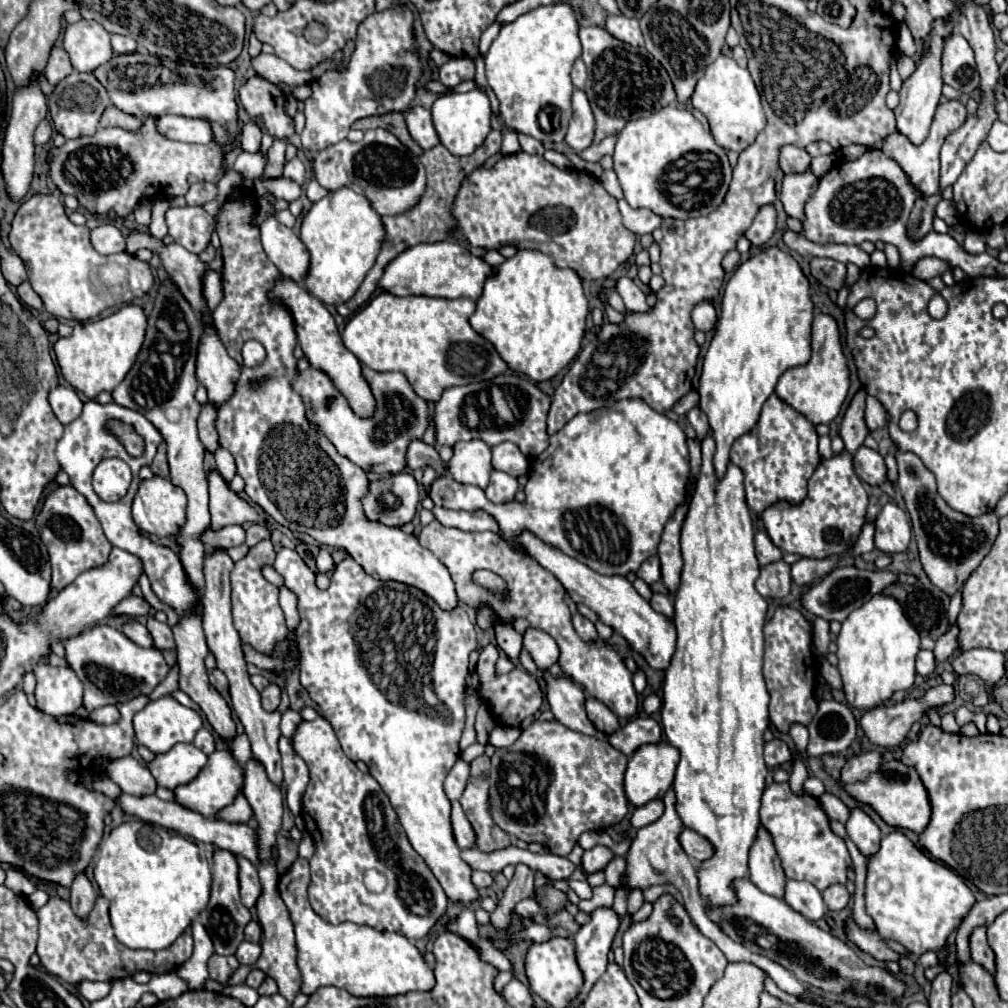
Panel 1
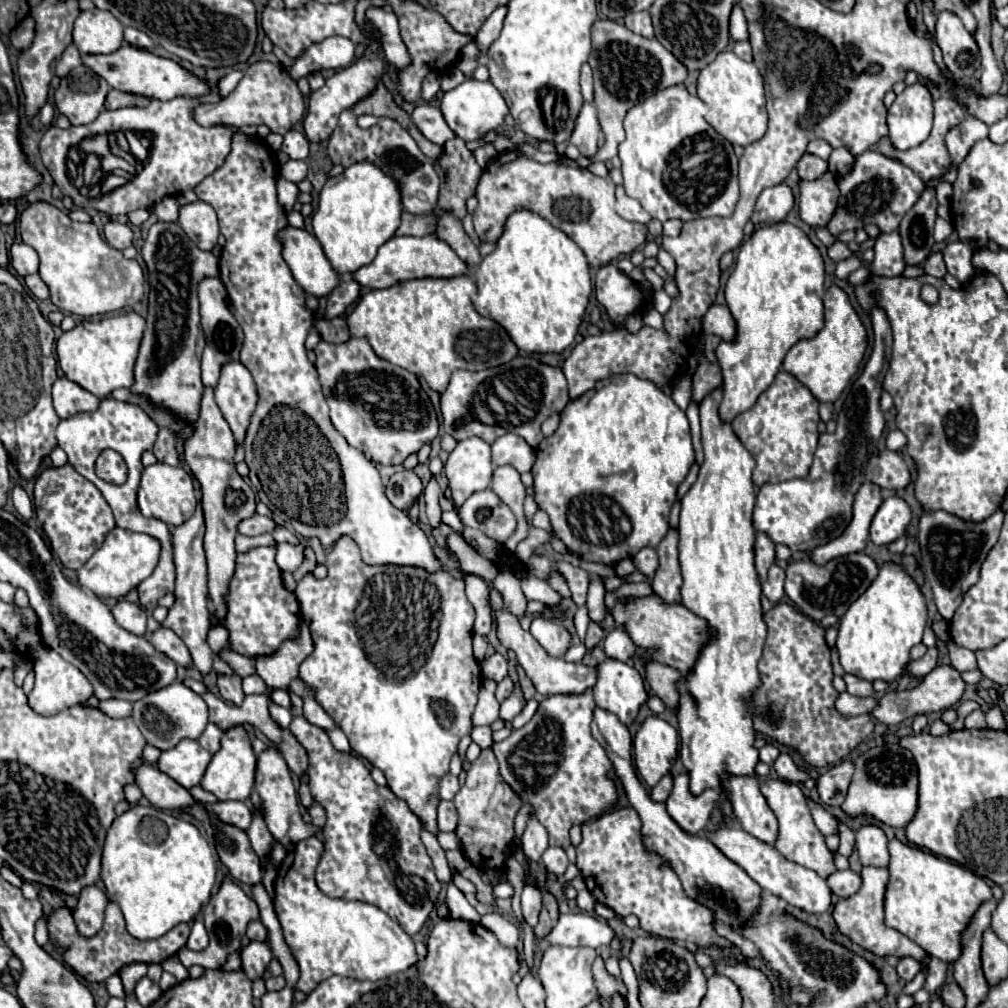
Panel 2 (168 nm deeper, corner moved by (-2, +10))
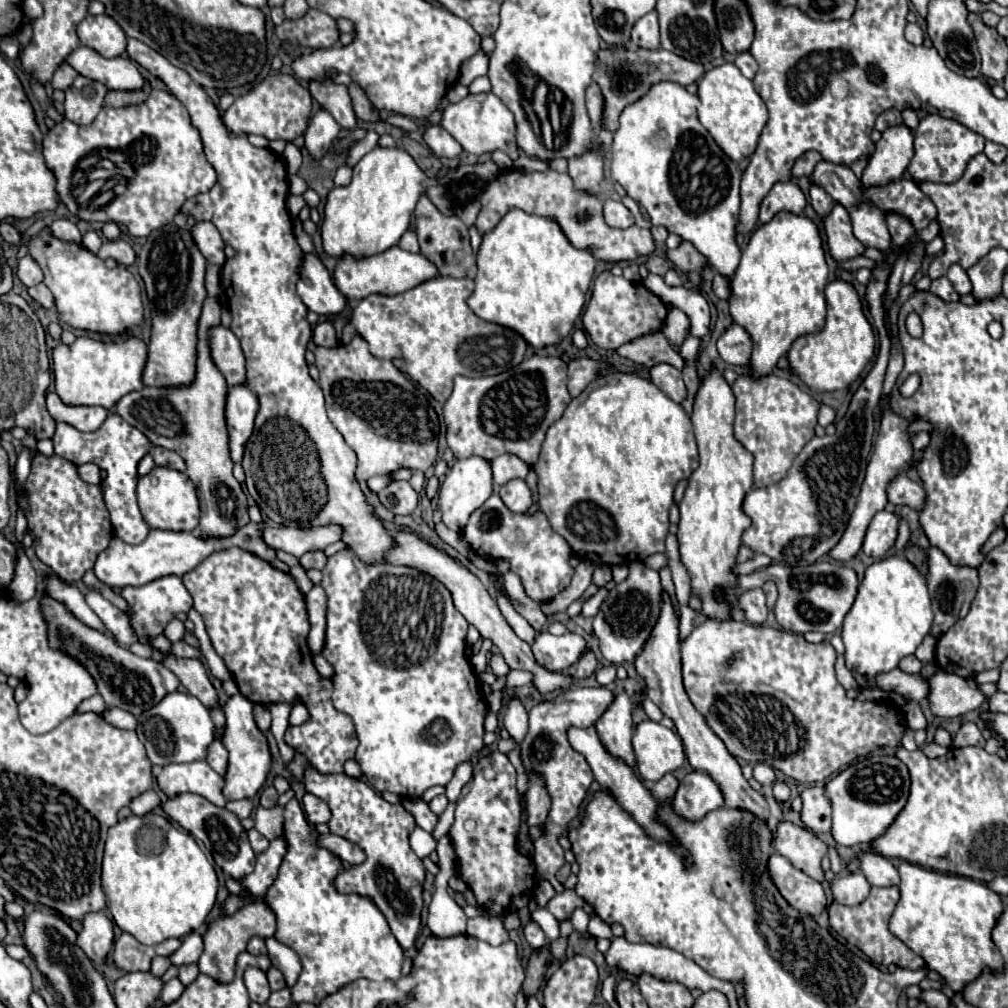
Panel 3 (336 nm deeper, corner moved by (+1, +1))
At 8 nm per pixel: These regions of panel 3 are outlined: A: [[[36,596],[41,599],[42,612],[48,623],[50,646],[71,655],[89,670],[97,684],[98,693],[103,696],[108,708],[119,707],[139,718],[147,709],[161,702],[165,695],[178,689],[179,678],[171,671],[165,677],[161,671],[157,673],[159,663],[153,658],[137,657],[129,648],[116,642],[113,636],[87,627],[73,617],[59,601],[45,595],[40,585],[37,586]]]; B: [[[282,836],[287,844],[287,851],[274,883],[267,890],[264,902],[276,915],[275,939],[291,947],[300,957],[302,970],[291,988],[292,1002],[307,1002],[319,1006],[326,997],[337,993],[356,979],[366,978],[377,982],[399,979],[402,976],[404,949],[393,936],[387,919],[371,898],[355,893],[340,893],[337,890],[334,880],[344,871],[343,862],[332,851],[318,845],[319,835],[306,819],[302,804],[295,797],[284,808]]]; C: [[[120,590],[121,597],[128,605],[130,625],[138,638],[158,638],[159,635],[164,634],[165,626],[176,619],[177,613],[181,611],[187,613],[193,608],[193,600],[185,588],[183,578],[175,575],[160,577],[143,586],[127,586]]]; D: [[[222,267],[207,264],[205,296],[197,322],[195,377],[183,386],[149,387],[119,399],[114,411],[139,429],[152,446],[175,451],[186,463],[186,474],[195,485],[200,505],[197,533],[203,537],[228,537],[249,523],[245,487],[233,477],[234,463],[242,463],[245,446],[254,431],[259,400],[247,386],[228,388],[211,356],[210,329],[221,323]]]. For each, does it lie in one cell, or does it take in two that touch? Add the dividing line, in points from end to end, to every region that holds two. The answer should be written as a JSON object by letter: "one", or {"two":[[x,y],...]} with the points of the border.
{"A":"one","B":"one","C":"one","D":{"two":[[228,388],[224,411],[229,439],[229,454],[234,462]]}}

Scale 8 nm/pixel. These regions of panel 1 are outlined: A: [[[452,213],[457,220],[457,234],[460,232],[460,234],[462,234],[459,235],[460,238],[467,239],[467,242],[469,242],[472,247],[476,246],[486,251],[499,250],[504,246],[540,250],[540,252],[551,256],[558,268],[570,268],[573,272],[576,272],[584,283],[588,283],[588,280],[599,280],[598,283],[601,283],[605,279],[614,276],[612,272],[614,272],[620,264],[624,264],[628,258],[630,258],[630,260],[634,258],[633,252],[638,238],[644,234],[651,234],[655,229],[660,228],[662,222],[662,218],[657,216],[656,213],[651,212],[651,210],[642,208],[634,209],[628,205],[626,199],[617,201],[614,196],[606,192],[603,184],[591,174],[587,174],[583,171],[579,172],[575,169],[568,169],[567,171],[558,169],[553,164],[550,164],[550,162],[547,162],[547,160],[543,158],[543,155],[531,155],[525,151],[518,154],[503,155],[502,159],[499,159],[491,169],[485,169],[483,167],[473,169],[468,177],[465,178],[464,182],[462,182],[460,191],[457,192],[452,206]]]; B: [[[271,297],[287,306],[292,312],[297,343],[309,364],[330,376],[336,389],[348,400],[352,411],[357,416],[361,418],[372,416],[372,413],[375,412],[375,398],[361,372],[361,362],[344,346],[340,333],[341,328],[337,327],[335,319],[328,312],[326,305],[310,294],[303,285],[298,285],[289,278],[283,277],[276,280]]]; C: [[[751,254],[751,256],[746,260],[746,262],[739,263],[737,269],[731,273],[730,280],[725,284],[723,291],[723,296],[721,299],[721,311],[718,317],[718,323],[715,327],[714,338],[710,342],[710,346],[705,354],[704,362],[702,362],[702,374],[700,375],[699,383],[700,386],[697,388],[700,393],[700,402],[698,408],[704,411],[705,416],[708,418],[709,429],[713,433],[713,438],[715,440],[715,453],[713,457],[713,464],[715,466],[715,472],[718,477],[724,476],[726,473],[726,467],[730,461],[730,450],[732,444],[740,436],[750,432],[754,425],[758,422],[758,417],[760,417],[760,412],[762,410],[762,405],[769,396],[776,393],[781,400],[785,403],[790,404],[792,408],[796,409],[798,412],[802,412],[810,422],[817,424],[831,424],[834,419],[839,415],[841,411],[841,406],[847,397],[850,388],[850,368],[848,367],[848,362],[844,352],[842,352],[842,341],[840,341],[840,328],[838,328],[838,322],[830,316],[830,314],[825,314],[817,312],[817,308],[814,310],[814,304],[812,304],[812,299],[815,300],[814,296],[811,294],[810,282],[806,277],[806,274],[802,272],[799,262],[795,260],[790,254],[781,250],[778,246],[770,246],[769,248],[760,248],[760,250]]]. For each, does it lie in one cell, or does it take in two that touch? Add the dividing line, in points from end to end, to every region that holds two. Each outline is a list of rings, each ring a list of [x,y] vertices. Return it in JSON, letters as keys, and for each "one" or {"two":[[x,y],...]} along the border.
{"A":{"two":[[617,201],[616,204],[621,223],[637,238]]},"B":"one","C":{"two":[[816,311],[811,323],[809,359],[801,365],[790,367],[777,380],[775,392]]}}

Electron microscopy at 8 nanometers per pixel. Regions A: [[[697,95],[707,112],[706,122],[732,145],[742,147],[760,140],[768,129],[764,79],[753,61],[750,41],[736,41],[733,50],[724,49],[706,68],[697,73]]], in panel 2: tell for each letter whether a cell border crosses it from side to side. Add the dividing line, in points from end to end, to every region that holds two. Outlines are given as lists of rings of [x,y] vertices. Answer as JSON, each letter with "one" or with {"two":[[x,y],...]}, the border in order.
{"A":{"two":[[733,50],[743,59],[753,61]]}}

